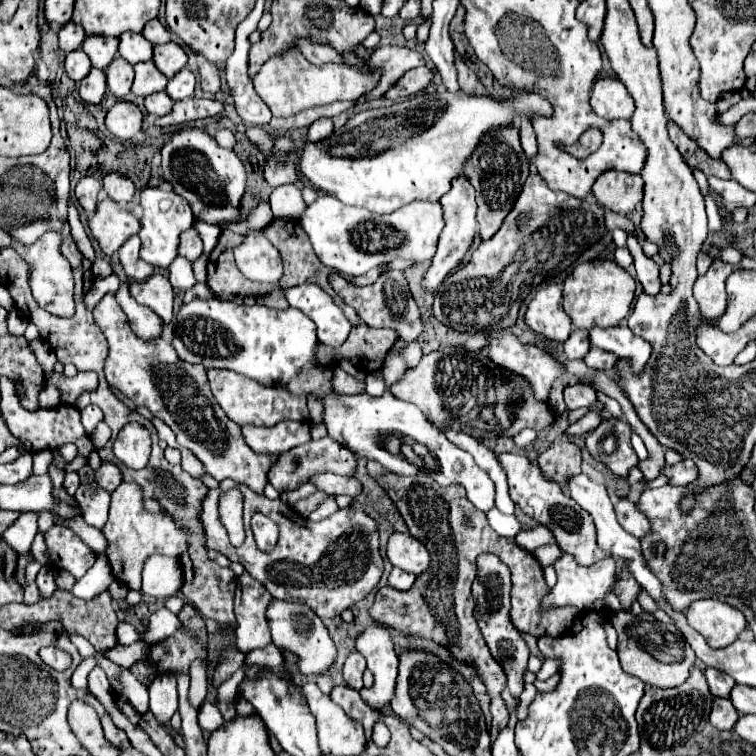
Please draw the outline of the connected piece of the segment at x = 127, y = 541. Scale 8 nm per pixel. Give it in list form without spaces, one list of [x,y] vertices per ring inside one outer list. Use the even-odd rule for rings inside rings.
[[[120,483],[112,495],[110,495],[110,515],[106,525],[102,527],[102,533],[108,541],[106,557],[110,561],[112,573],[118,583],[122,583],[128,589],[140,591],[140,575],[144,561],[158,553],[158,555],[170,555],[178,557],[186,549],[186,539],[180,529],[174,527],[172,517],[164,511],[152,515],[142,505],[142,493],[136,483]]]

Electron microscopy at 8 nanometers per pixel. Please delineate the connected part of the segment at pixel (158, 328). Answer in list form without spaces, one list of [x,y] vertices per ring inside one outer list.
[[[128,283],[120,285],[120,289],[116,291],[116,299],[122,307],[122,311],[128,317],[128,323],[134,331],[134,335],[138,335],[144,341],[154,341],[162,335],[162,319],[158,319],[158,315],[154,315],[154,311],[150,311],[144,305],[138,305],[130,293],[128,293]]]

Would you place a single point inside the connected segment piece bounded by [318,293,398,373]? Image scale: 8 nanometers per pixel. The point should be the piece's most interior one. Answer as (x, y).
(367, 348)

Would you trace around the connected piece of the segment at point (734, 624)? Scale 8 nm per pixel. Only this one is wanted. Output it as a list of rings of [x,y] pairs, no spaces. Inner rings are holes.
[[[700,599],[690,603],[684,611],[688,625],[704,635],[712,649],[728,647],[736,641],[738,633],[746,627],[742,611],[718,601],[718,599]]]

